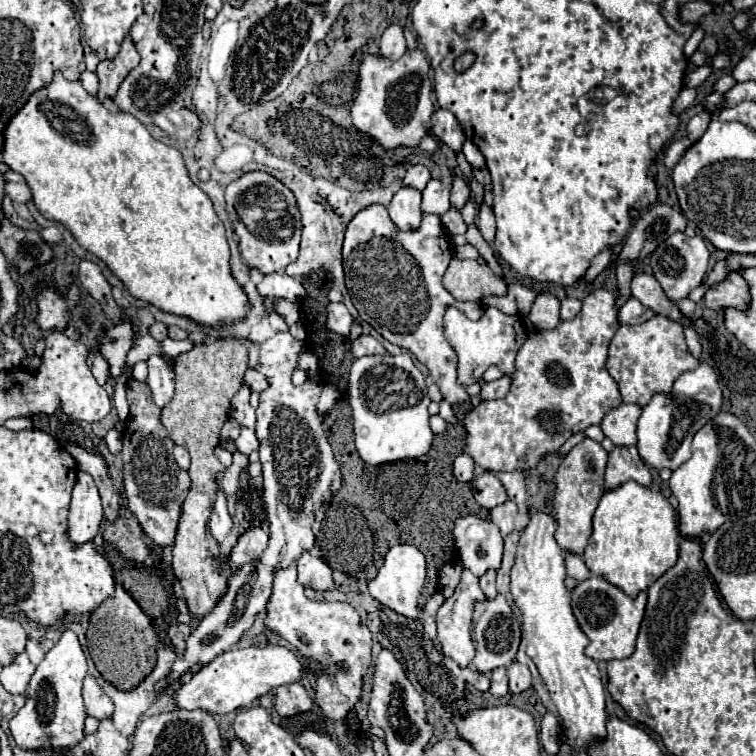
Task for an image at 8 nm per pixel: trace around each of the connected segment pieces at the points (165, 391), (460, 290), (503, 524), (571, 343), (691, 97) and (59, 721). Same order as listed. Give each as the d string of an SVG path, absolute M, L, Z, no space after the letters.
M157 355L147 359L147 367L149 367L147 385L153 393L153 401L157 407L165 407L165 403L169 403L169 399L173 397L173 389L175 389L173 369L163 357L157 357Z
M451 259L443 287L459 301L479 301L485 295L505 295L507 285L487 265L471 259Z
M505 501L491 509L491 521L501 529L503 537L515 529L515 517L517 517L517 505L513 501Z
M597 289L597 291L589 293L589 295L583 299L583 309L581 309L581 313L579 313L575 319L571 319L571 321L561 321L561 323L559 323L555 329L551 329L551 331L533 331L533 333L527 337L527 341L523 343L523 347L517 351L515 373L511 375L511 389L509 389L509 393L507 393L503 399L495 399L495 401L485 401L485 403L481 403L479 407L471 409L463 419L463 427L465 427L466 431L466 446L464 452L467 453L467 455L471 455L473 461L475 461L479 467L483 467L483 469L487 469L487 471L493 471L493 473L499 473L499 471L533 469L541 459L545 459L547 455L555 453L555 451L557 451L557 449L559 449L571 435L575 435L575 433L587 429L589 425L599 425L599 421L603 419L605 411L609 411L609 409L621 405L621 393L619 393L619 387L617 387L615 379L613 379L613 377L607 373L607 369L605 369L607 347L609 347L609 343L611 343L615 331L619 329L617 313L619 313L619 309L615 307L615 295L609 293L607 289Z
M684 88L678 98L675 100L672 108L674 114L681 114L685 111L690 105L693 104L697 96L696 89L694 88Z
M67 629L63 631L57 645L37 665L27 689L27 703L11 719L9 729L15 743L23 749L55 747L67 749L83 739L83 721L87 717L85 703L81 697L83 679L87 675L87 661L77 635Z

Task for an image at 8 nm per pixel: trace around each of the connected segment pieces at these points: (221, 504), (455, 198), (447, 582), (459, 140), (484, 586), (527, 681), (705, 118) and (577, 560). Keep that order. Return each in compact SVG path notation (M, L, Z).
M221 489L217 493L217 501L215 501L215 507L213 507L213 513L211 513L211 519L209 519L209 531L211 531L211 535L217 543L223 543L225 537L229 535L229 531L231 531L231 515L227 511L225 495L223 495Z
M453 175L453 189L451 189L451 205L455 209L463 209L463 205L469 201L469 187L465 185L465 181L457 175Z
M445 563L439 571L439 585L441 585L441 593L443 597L451 597L457 583L461 577L461 567L457 563Z
M437 109L431 117L431 133L437 141L441 141L443 145L447 145L453 153L459 153L463 149L465 143L465 135L461 131L461 125L457 123L455 115L451 111L445 109Z
M487 571L487 573L479 579L479 585L481 585L481 591L485 593L487 599L495 599L495 597L497 597L497 589L495 589L495 573L493 573L493 571Z
M515 661L507 669L507 677L509 677L509 691L511 693L521 693L521 691L525 691L525 689L531 687L531 671L523 663Z
M707 111L697 113L697 115L687 123L687 139L689 139L689 141L697 141L697 139L705 133L709 121L711 121L711 115L709 115Z
M565 553L565 565L567 565L567 575L573 577L575 581L583 581L583 579L591 577L591 571L587 569L587 565L585 565L581 555Z

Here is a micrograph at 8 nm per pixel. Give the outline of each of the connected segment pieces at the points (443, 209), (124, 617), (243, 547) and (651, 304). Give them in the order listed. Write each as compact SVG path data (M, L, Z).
M431 179L423 191L423 203L421 203L423 213L435 213L435 215L443 215L451 209L449 205L449 189L437 181Z
M119 585L115 587L115 595L105 599L91 613L87 643L97 671L115 687L121 687L121 689L135 687L145 675L149 675L149 671L153 669L153 663L157 661L157 655L155 655L157 635L153 631L151 621L141 611L141 607L131 599L131 595Z
M249 529L239 537L237 545L233 547L231 565L235 565L235 569L241 569L245 563L251 563L251 561L257 563L263 551L267 549L267 543L269 543L269 533L261 529Z
M637 273L631 279L631 297L639 299L645 307L653 309L659 315L665 315L673 321L679 321L681 325L693 323L691 319L683 317L679 313L679 309L675 307L675 303L669 303L669 299L665 299L665 293L661 291L661 285L657 283L657 279L649 273Z

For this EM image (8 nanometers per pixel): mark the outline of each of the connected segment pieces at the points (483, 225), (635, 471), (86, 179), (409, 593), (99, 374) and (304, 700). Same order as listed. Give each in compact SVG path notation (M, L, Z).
M487 203L479 205L477 227L479 227L481 235L485 237L485 241L493 241L493 235L495 235L495 217L493 217L493 211L491 211L491 207Z
M615 447L609 453L605 469L605 491L611 491L627 481L637 481L643 487L651 485L651 473L637 455L637 447Z
M55 71L53 81L49 85L41 87L39 91L35 91L27 99L27 103L7 121L7 127L3 131L3 139L5 139L3 141L3 153L1 153L3 155L3 163L11 171L21 173L25 177L25 181L27 181L31 193L33 193L33 203L39 209L39 213L45 219L63 223L71 231L75 241L85 251L97 255L103 263L107 263L107 267L123 281L123 285L127 287L127 291L133 297L137 297L137 299L141 299L145 303L151 303L151 305L159 307L161 311L175 313L175 315L185 315L185 317L191 317L195 323L209 325L209 327L221 327L223 321L235 321L235 319L245 317L245 313L247 313L247 297L245 297L245 293L241 291L241 287L235 283L235 279L231 275L231 269L229 269L229 245L227 245L227 239L225 239L225 227L217 219L211 199L189 179L181 153L175 147L169 147L169 145L153 139L149 135L149 131L133 115L123 113L123 111L117 111L117 113L109 111L97 97L89 95L83 89L79 79L77 81L67 81L61 71Z
M393 545L387 553L385 563L381 565L377 577L369 581L369 593L379 603L387 605L389 609L405 615L405 617L419 617L417 599L421 595L425 583L425 555L415 545Z
M101 355L93 357L93 367L91 367L91 371L93 371L95 381L97 381L101 387L105 387L105 381L107 381L107 363L105 363L105 359L103 359Z
M299 681L281 685L275 689L275 711L281 717L305 713L305 711L311 711L311 707L313 707L313 699L309 697L309 693Z

